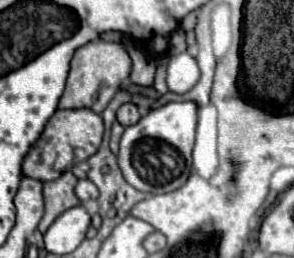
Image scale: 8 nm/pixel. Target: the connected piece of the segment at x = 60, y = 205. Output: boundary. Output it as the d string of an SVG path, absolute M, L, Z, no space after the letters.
M65 172L61 178L45 182L43 184L43 198L45 198L45 216L39 222L39 230L45 232L53 220L65 212L71 206L77 206L81 200L75 196L73 188L77 184L77 178L73 176L73 172Z

